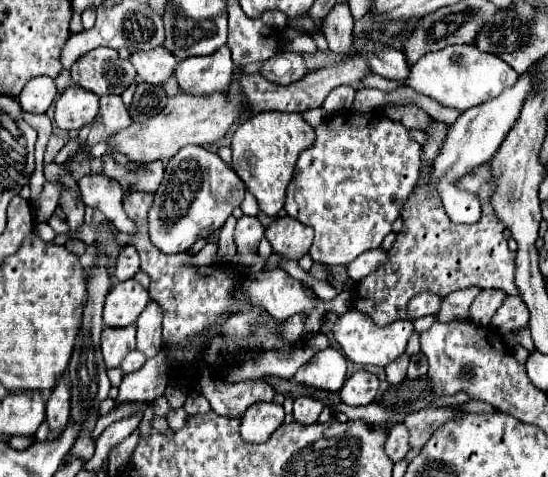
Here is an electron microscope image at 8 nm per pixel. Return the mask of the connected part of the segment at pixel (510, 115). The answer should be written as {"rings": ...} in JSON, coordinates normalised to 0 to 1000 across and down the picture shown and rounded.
{"rings":[[[964,149],[945,166],[945,174],[934,187],[923,187],[920,199],[847,233],[832,249],[832,258],[818,262],[814,291],[788,342],[788,358],[785,358],[777,392],[781,392],[781,400],[796,400],[796,409],[807,417],[814,442],[825,455],[832,455],[832,468],[869,468],[876,459],[876,421],[869,417],[869,409],[832,396],[839,371],[847,371],[865,350],[891,342],[898,333],[898,325],[912,308],[912,296],[920,296],[920,279],[927,279],[927,270],[942,258],[942,245],[949,241],[949,220],[956,216],[960,195],[967,195],[967,191],[971,191],[971,166],[967,166],[967,149]]]}

